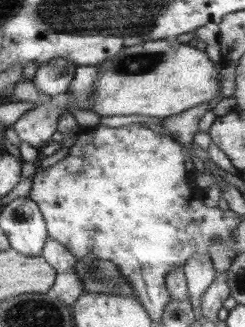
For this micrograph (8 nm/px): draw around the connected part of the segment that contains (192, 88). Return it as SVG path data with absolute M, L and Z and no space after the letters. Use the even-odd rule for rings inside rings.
M157 40L125 48L115 57L103 61L97 68L99 68L99 79L93 89L93 105L87 110L91 110L101 117L139 114L142 119L146 116L167 118L193 109L195 106L209 103L221 90L219 72L215 70L215 64L207 58L207 54L189 44L179 44L176 40L173 40L173 44L171 44L171 40Z

